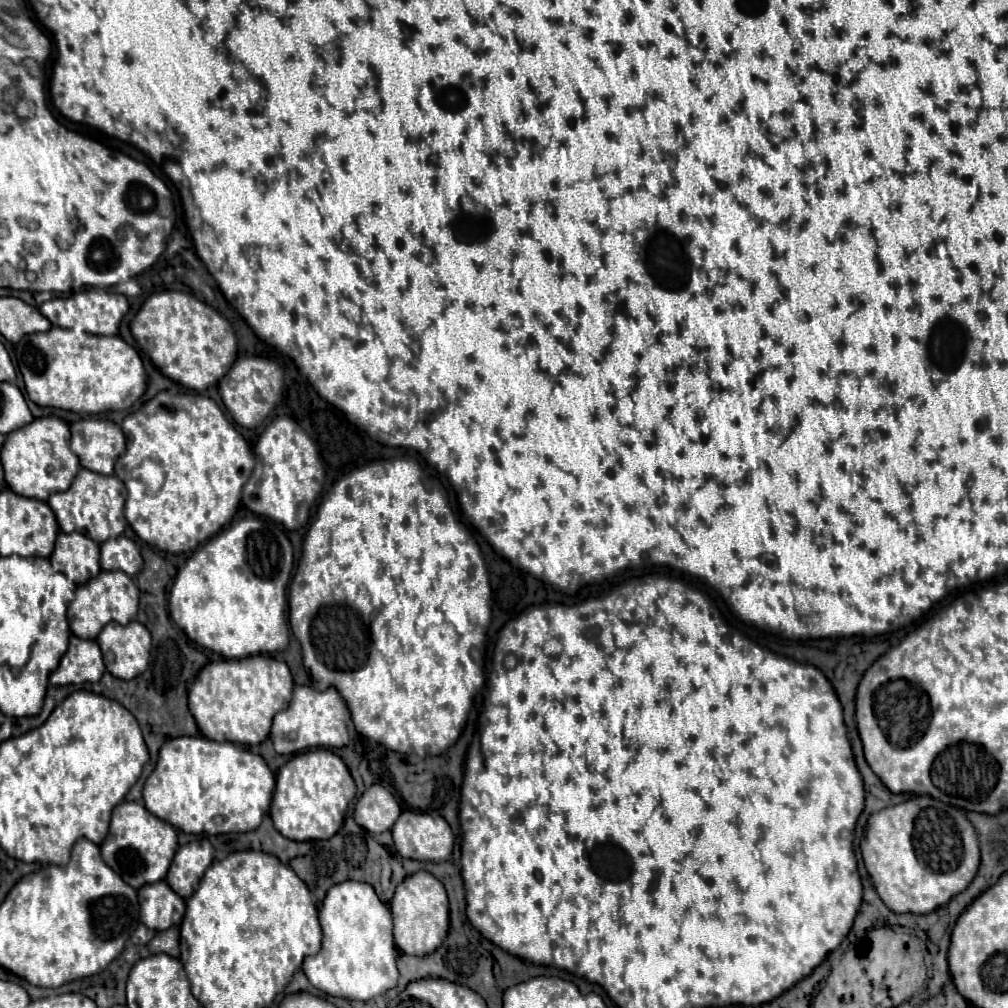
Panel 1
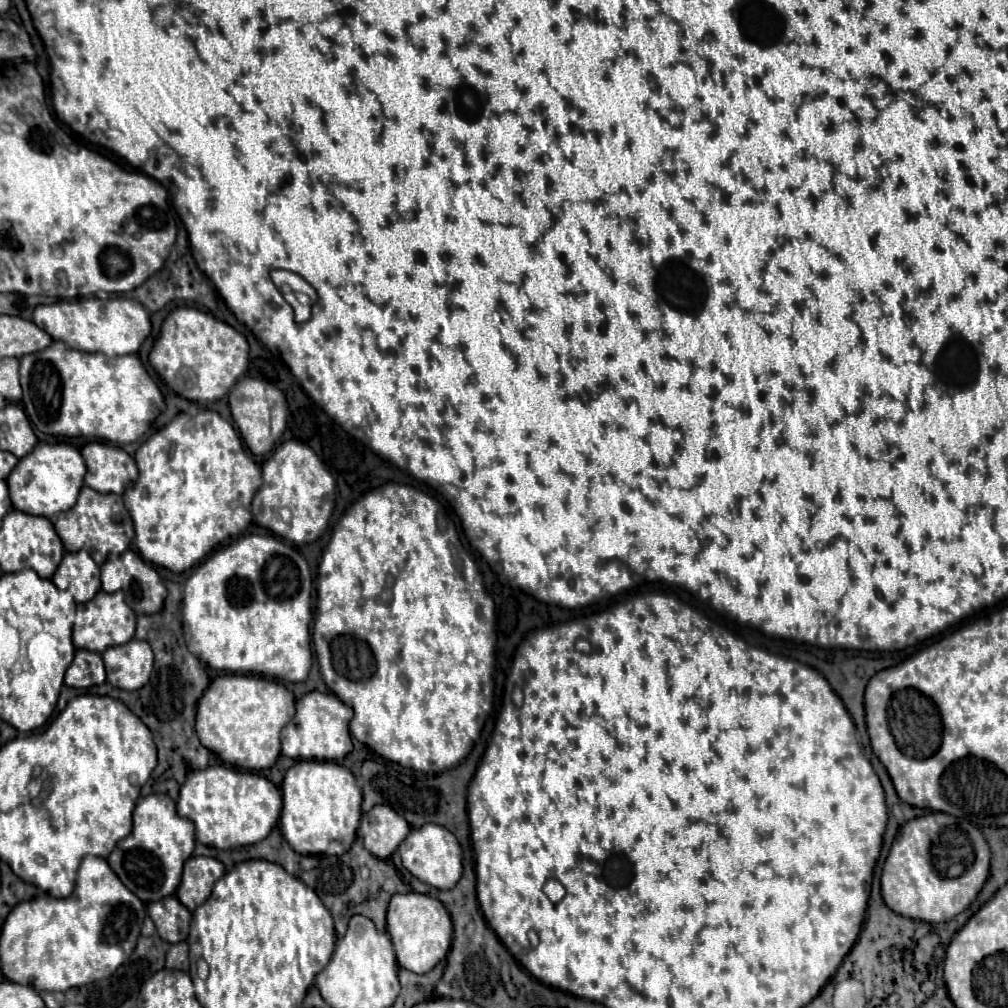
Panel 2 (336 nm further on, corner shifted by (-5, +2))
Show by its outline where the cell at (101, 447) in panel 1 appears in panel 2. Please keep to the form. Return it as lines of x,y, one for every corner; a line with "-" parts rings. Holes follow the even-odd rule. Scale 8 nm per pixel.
89,442
81,454
87,464
85,484
93,490
101,494
123,494
127,486
135,484
137,466
121,448

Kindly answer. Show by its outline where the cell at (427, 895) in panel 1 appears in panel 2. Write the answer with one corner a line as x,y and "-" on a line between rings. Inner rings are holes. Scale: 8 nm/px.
417,892
395,894
391,898
387,910
387,934
391,936
397,954
397,964
401,968
411,970
415,974
425,974
433,970
433,966
441,962
451,948
451,932
451,916
439,900

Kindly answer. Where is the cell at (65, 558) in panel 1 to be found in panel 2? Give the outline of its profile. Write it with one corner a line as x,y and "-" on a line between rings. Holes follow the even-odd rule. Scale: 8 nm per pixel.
67,552
52,578
63,592
71,592
75,602
87,602
101,590
99,566
87,552

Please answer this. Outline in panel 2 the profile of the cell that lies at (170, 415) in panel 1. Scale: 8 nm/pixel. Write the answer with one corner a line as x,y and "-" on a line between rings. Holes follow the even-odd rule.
203,410
203,412
195,414
195,416
189,416
189,414
183,414
183,412
177,414
163,430
159,430
143,446
139,446
135,456
137,456
135,464
137,464
137,470
139,470
139,478
137,478
133,488
125,490
123,500
125,500
125,508
129,510
129,514
133,518
133,524
135,524
135,544
137,544
139,552
143,554
143,558
147,558
151,564
163,566
163,568
167,568
171,572
185,572
185,570
193,568
195,564
199,564
219,544
227,542
229,538
239,536
249,526
249,522
251,522
251,498
255,496
255,490
259,490
259,486
261,486
261,468
255,464
253,458
247,456
237,432
233,430
233,426
225,418
221,418
217,412

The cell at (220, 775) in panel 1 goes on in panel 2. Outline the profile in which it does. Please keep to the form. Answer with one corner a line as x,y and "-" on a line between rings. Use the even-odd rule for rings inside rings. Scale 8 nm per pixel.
209,766
199,772
189,772
177,800
179,816
185,816
195,826
197,842
231,850
261,842
277,824
281,814
281,792
267,778
231,766

